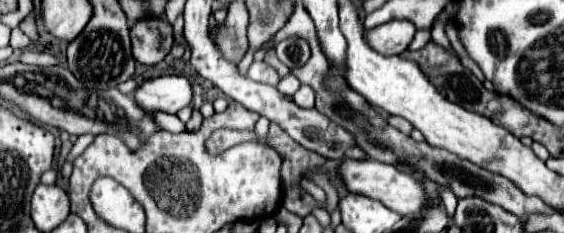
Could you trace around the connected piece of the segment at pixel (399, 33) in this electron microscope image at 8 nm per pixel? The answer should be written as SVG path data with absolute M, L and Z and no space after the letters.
M406 19L388 21L366 33L368 43L382 55L400 55L408 49L416 33L416 25Z

